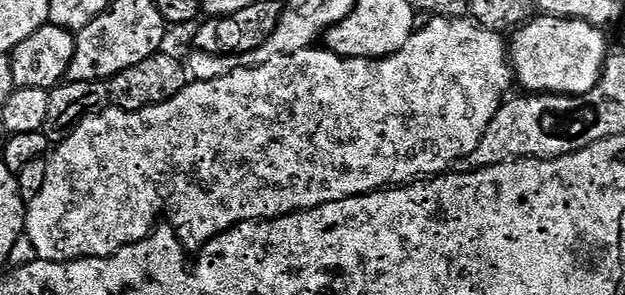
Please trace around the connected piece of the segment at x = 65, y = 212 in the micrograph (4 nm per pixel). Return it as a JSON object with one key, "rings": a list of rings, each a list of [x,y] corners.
{"rings":[[[433,17],[421,25],[406,40],[398,52],[386,58],[343,58],[327,48],[309,48],[293,54],[279,54],[266,64],[241,68],[221,78],[205,82],[189,81],[178,96],[157,106],[141,110],[118,110],[105,108],[99,114],[82,120],[72,135],[55,147],[47,159],[45,183],[34,200],[27,203],[24,215],[26,242],[32,245],[37,259],[42,262],[77,262],[80,258],[108,258],[118,253],[123,246],[142,240],[156,229],[161,219],[166,220],[188,248],[199,248],[211,238],[216,238],[241,222],[258,222],[269,218],[281,218],[283,214],[294,214],[312,210],[315,206],[337,202],[343,198],[356,198],[359,194],[371,194],[374,190],[395,188],[425,176],[440,176],[459,158],[474,152],[490,124],[505,101],[508,85],[513,85],[514,75],[510,65],[510,50],[499,33],[485,30],[464,18]]]}

